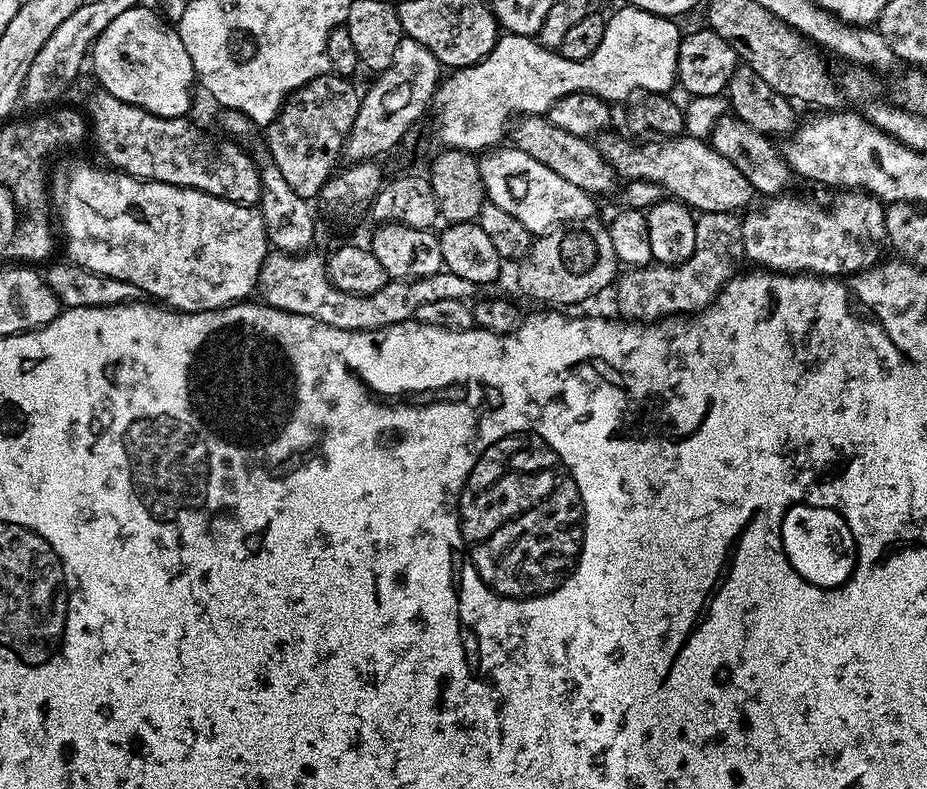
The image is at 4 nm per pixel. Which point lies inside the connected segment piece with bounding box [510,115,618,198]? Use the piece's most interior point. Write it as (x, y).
(571, 156)

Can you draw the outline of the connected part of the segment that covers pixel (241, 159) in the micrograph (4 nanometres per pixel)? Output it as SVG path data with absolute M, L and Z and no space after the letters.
M103 90L97 93L86 107L90 132L92 136L96 135L96 144L113 169L137 176L140 180L196 188L247 208L259 205L262 190L260 170L257 161L252 161L236 145L239 143L228 138L215 140L210 133L203 132L198 125L191 124L191 119L183 116L155 116Z

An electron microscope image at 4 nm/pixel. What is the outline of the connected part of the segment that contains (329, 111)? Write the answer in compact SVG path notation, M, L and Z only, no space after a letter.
M325 74L314 78L306 86L302 86L292 93L280 108L279 114L266 125L268 132L268 153L267 155L278 166L282 178L294 189L298 198L309 202L315 201L320 191L331 180L341 163L344 151L344 139L350 134L350 126L354 126L354 118L358 118L358 106L360 105L361 93L356 92L351 79L335 74Z

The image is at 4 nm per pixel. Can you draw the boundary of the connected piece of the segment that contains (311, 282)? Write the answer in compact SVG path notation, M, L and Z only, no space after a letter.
M312 250L303 254L269 251L262 262L262 270L256 283L259 299L271 308L313 316L318 322L326 322L338 330L357 332L385 328L413 319L418 306L423 306L426 302L439 302L442 298L468 302L477 295L475 292L478 292L477 285L466 282L466 278L458 278L458 274L441 270L438 274L427 276L425 280L389 279L388 284L372 296L355 296L353 293L340 292L332 285L325 257L315 256L314 253Z

